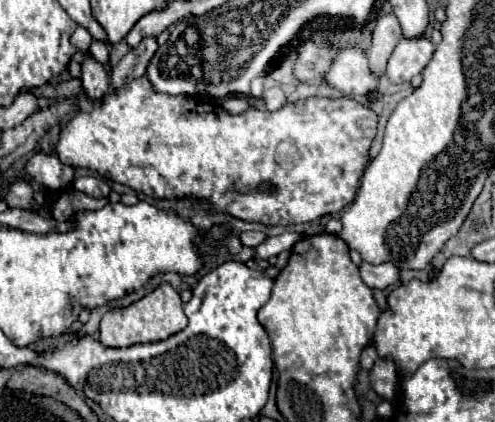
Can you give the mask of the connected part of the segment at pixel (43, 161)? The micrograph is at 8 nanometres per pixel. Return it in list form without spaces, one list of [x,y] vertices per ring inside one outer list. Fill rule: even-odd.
[[[38,152],[32,156],[32,160],[26,166],[26,172],[30,178],[40,182],[48,190],[58,190],[72,182],[74,178],[74,168],[64,166],[56,154],[44,156],[44,152]]]

